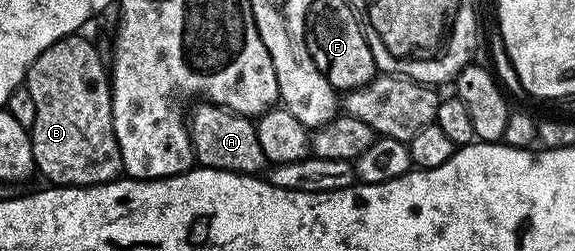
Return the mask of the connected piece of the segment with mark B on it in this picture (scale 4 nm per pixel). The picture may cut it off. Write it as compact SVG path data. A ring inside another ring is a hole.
M73 35L58 39L42 55L32 59L26 69L26 88L34 99L36 114L30 130L32 139L32 163L37 174L45 177L45 182L56 187L66 185L104 185L107 181L121 176L120 148L114 135L112 122L112 86L106 61L84 38Z

